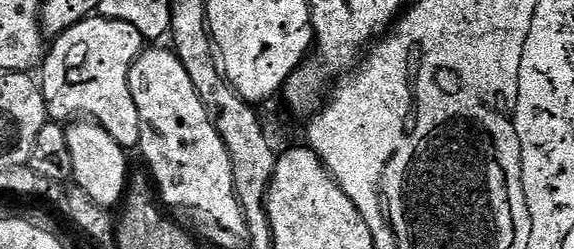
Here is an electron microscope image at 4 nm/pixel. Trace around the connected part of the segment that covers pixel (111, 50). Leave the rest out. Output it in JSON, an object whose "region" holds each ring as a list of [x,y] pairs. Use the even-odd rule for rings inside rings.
{"region":[[[92,16],[69,27],[64,34],[58,35],[50,43],[41,63],[43,78],[41,85],[47,117],[53,122],[70,123],[82,116],[84,119],[97,122],[117,144],[124,148],[138,147],[141,136],[141,116],[137,116],[137,104],[133,104],[133,92],[129,92],[129,74],[137,56],[145,49],[145,40],[133,24],[125,24],[125,20],[113,20],[102,16]]]}

